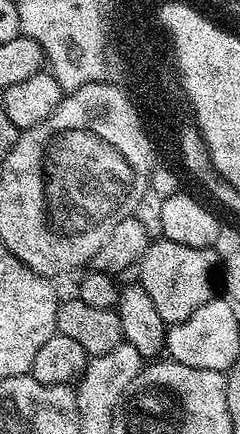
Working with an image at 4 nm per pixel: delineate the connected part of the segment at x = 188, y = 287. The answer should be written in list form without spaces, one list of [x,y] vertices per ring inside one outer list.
[[[163,237],[149,242],[138,264],[138,281],[146,293],[150,293],[150,301],[154,301],[154,309],[158,309],[158,317],[162,317],[165,325],[186,321],[194,309],[206,305],[206,301],[213,298],[212,274],[218,271],[216,253],[210,247],[178,245]]]

